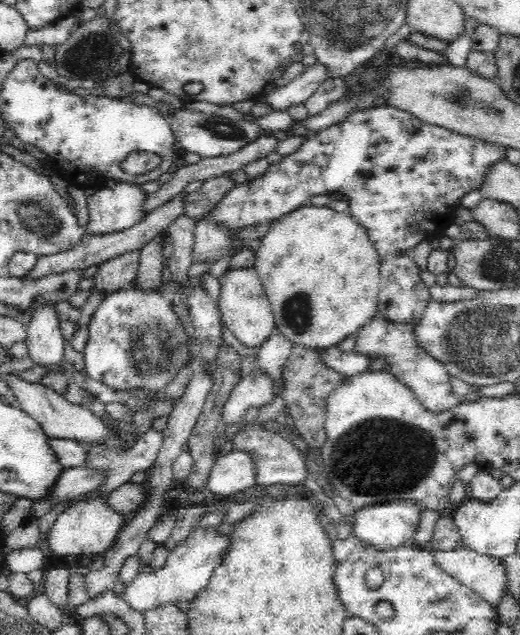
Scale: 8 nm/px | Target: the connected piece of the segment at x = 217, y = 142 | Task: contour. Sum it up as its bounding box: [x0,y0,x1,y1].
[169,107,263,158]

